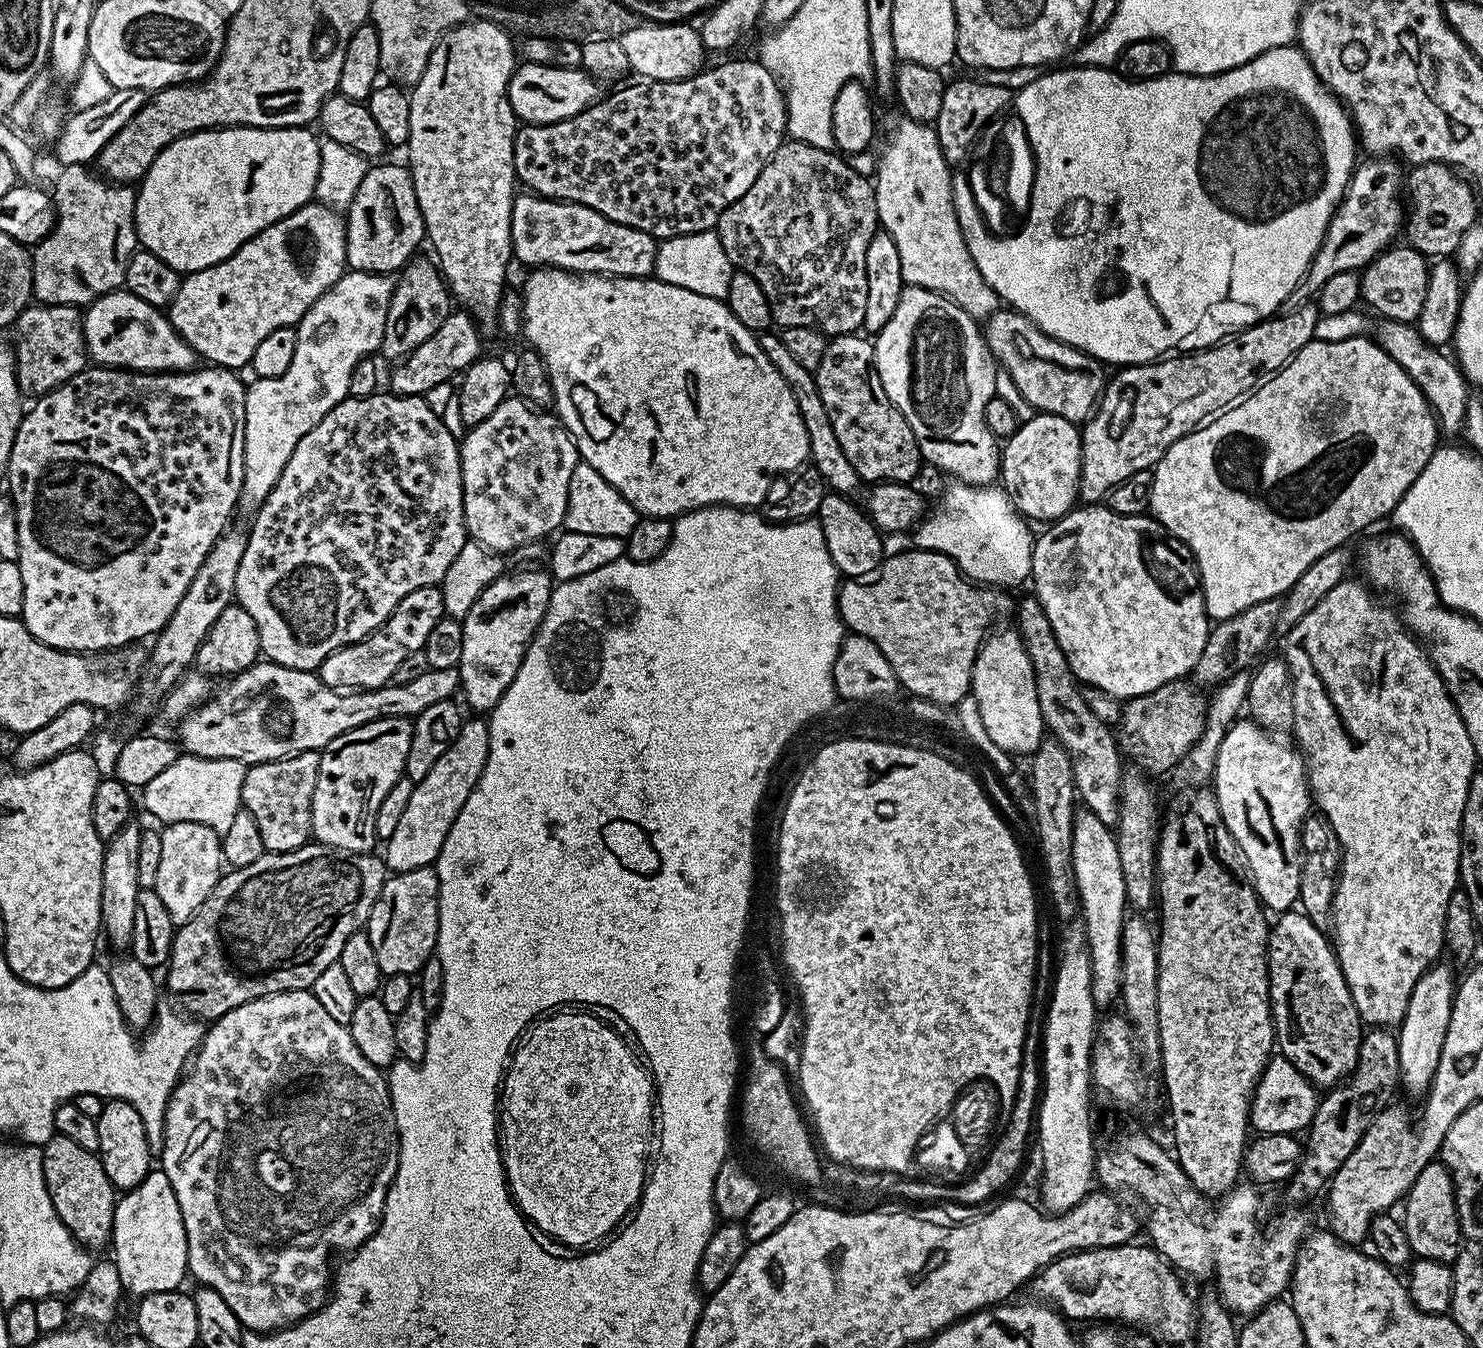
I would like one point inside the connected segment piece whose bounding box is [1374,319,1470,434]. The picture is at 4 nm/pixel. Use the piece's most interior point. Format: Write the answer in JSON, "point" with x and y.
{"point":[1439,377]}

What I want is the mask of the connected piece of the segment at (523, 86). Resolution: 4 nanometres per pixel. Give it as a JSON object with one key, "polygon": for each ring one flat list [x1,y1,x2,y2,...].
{"polygon":[[524,62,510,78,508,97,517,121,524,124,553,124,562,122,596,103,601,92,595,83,599,84,580,68,555,68]]}

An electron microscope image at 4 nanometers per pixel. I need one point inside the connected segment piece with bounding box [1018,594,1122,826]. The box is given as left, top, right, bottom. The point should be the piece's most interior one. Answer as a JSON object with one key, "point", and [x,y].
{"point":[1092,746]}

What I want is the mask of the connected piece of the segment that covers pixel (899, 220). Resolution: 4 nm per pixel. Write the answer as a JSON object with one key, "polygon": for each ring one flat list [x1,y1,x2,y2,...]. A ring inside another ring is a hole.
{"polygon":[[900,118,896,129,889,134,880,152,880,161,876,164,876,219,879,227,888,232,890,238,894,238,894,246,898,246,898,258,902,258,902,278,907,287,936,292,966,310,966,314,970,314,973,320,984,322,998,311,1002,301,984,281,978,266,974,266,970,250,966,250,966,238,960,229,958,214,954,214,953,179,953,169,938,146,935,127,919,124,917,120]]}

